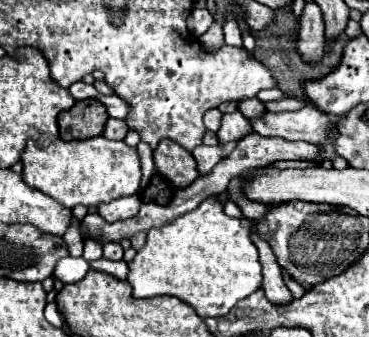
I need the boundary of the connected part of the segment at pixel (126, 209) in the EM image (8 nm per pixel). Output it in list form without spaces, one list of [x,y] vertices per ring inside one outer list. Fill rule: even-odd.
[[[125,196],[125,198],[117,198],[111,200],[107,204],[99,204],[97,212],[107,220],[107,222],[117,222],[117,220],[127,220],[133,214],[137,214],[141,206],[141,200],[137,196]]]

